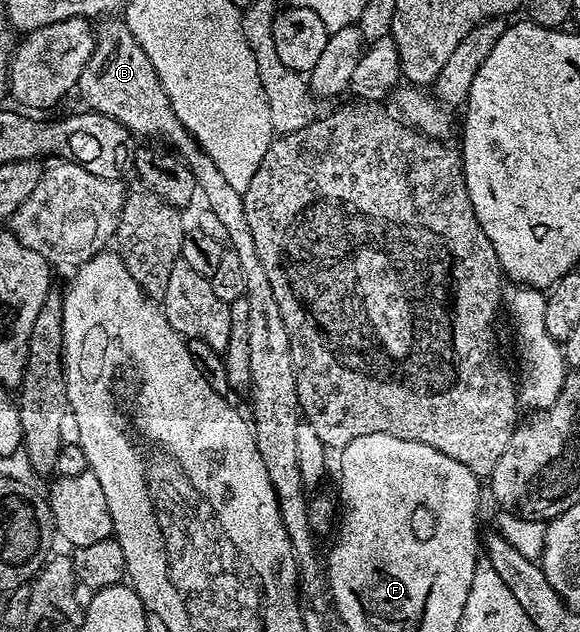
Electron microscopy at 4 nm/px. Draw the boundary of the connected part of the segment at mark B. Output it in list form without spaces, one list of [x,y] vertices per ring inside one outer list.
[[[108,16],[95,27],[96,47],[86,64],[82,68],[82,76],[78,83],[78,94],[84,97],[84,102],[89,111],[105,114],[114,120],[118,120],[127,130],[137,139],[149,138],[149,143],[159,144],[180,155],[188,166],[194,172],[196,184],[199,193],[204,194],[207,205],[226,224],[226,234],[228,236],[227,245],[238,256],[242,263],[242,273],[246,276],[246,288],[244,296],[250,304],[250,395],[252,394],[252,414],[250,413],[250,425],[256,435],[258,452],[262,456],[262,464],[266,464],[266,476],[270,476],[270,484],[274,484],[274,492],[278,500],[278,512],[282,516],[282,522],[286,524],[286,534],[290,536],[292,551],[296,557],[296,571],[300,576],[298,583],[299,593],[303,601],[312,605],[312,610],[316,614],[329,613],[330,595],[328,593],[328,581],[326,579],[326,570],[322,563],[322,558],[316,555],[316,542],[318,536],[310,528],[310,516],[308,515],[309,495],[306,493],[304,477],[298,464],[298,428],[302,421],[300,412],[300,401],[298,400],[298,388],[296,387],[296,377],[294,376],[294,360],[290,356],[290,336],[286,336],[286,324],[282,321],[282,311],[278,308],[278,300],[274,300],[274,288],[270,288],[270,279],[266,277],[266,268],[262,268],[262,260],[258,260],[258,248],[254,248],[254,236],[250,236],[250,224],[246,224],[244,215],[244,200],[241,191],[230,188],[226,184],[226,176],[218,172],[218,164],[210,160],[210,156],[197,144],[192,133],[185,128],[178,120],[166,92],[162,88],[162,80],[158,80],[158,72],[154,64],[142,52],[142,44],[130,32],[130,28],[125,24],[123,17]]]

